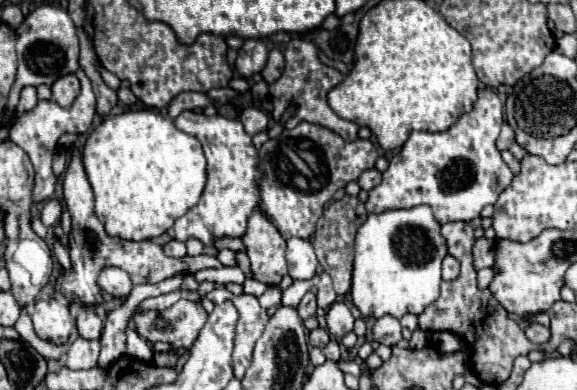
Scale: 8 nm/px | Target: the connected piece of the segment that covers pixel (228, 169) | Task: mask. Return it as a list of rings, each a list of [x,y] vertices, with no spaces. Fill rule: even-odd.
[[[182,111],[174,119],[174,125],[202,143],[208,161],[206,167],[208,181],[204,193],[198,205],[194,205],[186,215],[176,219],[174,239],[186,241],[188,237],[196,237],[204,245],[212,245],[212,241],[220,237],[242,237],[246,233],[246,223],[250,213],[254,211],[256,205],[260,205],[260,193],[256,183],[256,179],[260,177],[256,169],[258,153],[256,147],[252,145],[252,137],[248,137],[248,133],[244,131],[238,119],[228,119],[222,115],[208,117],[204,113]]]

